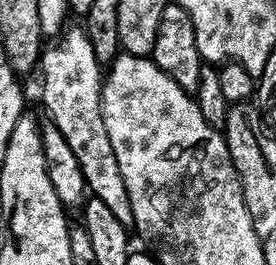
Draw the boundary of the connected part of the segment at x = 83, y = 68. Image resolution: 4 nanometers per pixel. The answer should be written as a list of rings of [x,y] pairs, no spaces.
[[[68,27],[58,39],[44,47],[37,68],[40,73],[43,71],[43,108],[47,111],[46,119],[55,124],[61,134],[65,134],[69,150],[73,150],[77,163],[81,165],[87,192],[94,199],[105,202],[105,206],[109,206],[109,214],[115,215],[117,222],[125,226],[134,225],[129,190],[125,190],[125,178],[121,178],[121,166],[117,166],[117,158],[113,154],[109,134],[105,134],[105,122],[101,114],[104,73],[97,54],[93,54],[93,46],[86,31],[82,27]]]

